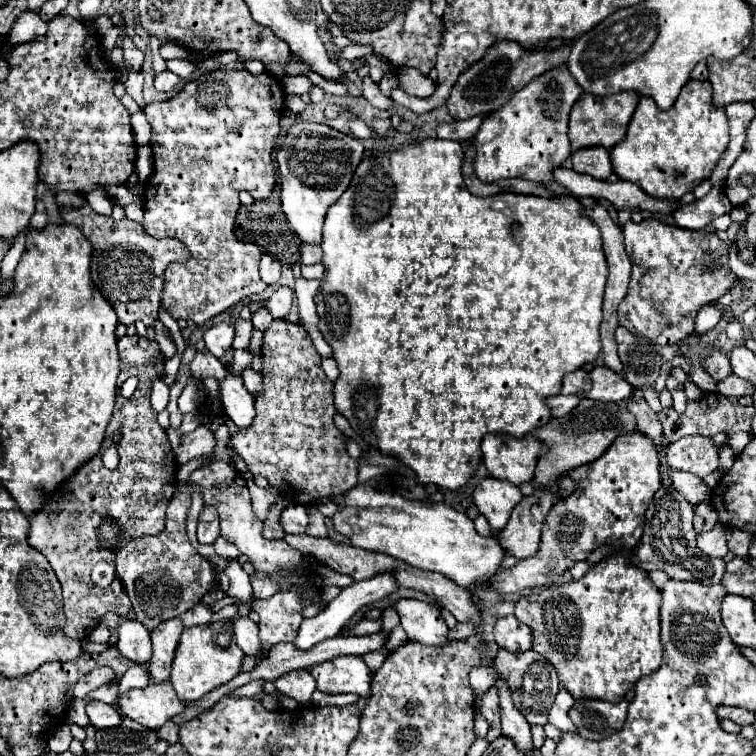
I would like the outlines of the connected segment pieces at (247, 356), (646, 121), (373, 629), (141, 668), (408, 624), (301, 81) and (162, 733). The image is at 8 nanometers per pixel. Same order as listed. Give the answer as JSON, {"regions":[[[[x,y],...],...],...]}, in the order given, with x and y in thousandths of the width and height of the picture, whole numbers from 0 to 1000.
{"regions":[[[[311,464],[311,472],[308,472],[308,480],[300,485],[308,496],[319,496],[324,488],[332,485],[332,467],[329,464]]],[[[911,107],[885,147],[869,144],[861,128],[848,128],[827,184],[808,197],[808,218],[819,237],[845,245],[864,261],[901,263],[919,245],[938,237],[962,192],[962,152],[943,142],[938,107]]],[[[480,819],[475,827],[470,827],[464,835],[459,835],[456,840],[488,840],[488,837],[499,837],[504,835],[504,821],[488,821]]],[[[179,880],[179,882],[171,882],[171,888],[160,896],[160,903],[157,903],[157,917],[165,917],[176,909],[194,909],[200,903],[200,896],[197,896],[197,880]]],[[[528,792],[520,803],[528,811],[530,829],[544,848],[570,856],[591,853],[591,829],[578,803],[552,792]]],[[[374,102],[372,112],[377,118],[377,126],[398,126],[411,118],[411,107],[406,102]]],[[[224,954],[221,959],[205,964],[205,970],[208,970],[210,978],[218,978],[221,983],[234,983],[237,980],[237,959],[231,959],[229,954]]]]}

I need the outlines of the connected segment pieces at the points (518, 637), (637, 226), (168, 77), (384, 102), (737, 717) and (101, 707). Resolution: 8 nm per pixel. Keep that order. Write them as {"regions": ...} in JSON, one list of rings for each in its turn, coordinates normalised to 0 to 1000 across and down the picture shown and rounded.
{"regions":[[[[673,813],[655,824],[655,848],[663,858],[692,864],[702,858],[702,832],[684,821],[684,816]]],[[[856,290],[848,295],[827,295],[824,313],[837,358],[832,385],[819,403],[819,430],[832,435],[835,440],[861,448],[864,454],[893,456],[919,443],[919,419],[927,406],[948,401],[972,374],[980,372],[972,361],[967,361],[962,351],[964,327],[948,311],[938,311],[933,306],[911,306],[893,298],[880,298],[869,290]]],[[[216,94],[216,97],[210,97],[205,102],[205,118],[213,120],[213,123],[226,120],[234,110],[237,110],[237,102],[231,97],[226,97],[226,94]]],[[[488,102],[480,104],[480,128],[499,144],[507,144],[507,147],[517,147],[520,144],[520,134],[515,128],[509,128],[501,118],[499,110],[493,110]]],[[[954,935],[954,938],[948,938],[948,946],[951,946],[951,951],[967,951],[978,959],[996,959],[999,956],[999,943],[978,938],[978,935]]],[[[134,927],[115,930],[115,948],[118,948],[118,959],[123,959],[126,964],[144,964],[160,959],[160,946],[155,943],[155,938]]]]}

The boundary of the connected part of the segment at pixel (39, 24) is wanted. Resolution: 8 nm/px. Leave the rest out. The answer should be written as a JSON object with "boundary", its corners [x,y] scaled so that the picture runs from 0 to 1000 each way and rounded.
{"boundary":[[[30,17],[12,44],[12,60],[30,60],[62,44],[62,30],[49,17]]]}

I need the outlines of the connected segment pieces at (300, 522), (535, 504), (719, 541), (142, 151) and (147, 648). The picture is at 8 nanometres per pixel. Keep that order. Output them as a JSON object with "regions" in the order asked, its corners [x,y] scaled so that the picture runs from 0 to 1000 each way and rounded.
{"regions":[[[[382,668],[372,684],[369,684],[369,692],[374,697],[377,705],[403,705],[406,700],[406,676],[401,668]]],[[[710,647],[708,655],[692,657],[689,668],[679,673],[673,692],[657,705],[657,716],[671,734],[697,739],[710,729],[716,713],[716,694],[731,671],[731,655]]],[[[946,692],[940,702],[925,708],[925,726],[938,737],[959,737],[962,734],[962,708],[954,692]]],[[[197,192],[184,194],[181,197],[181,224],[184,224],[184,239],[192,239],[197,234],[197,229],[202,229],[202,208],[200,208],[200,197]]],[[[160,819],[155,858],[163,869],[176,877],[194,877],[200,872],[200,845],[197,835],[179,819]]]]}

